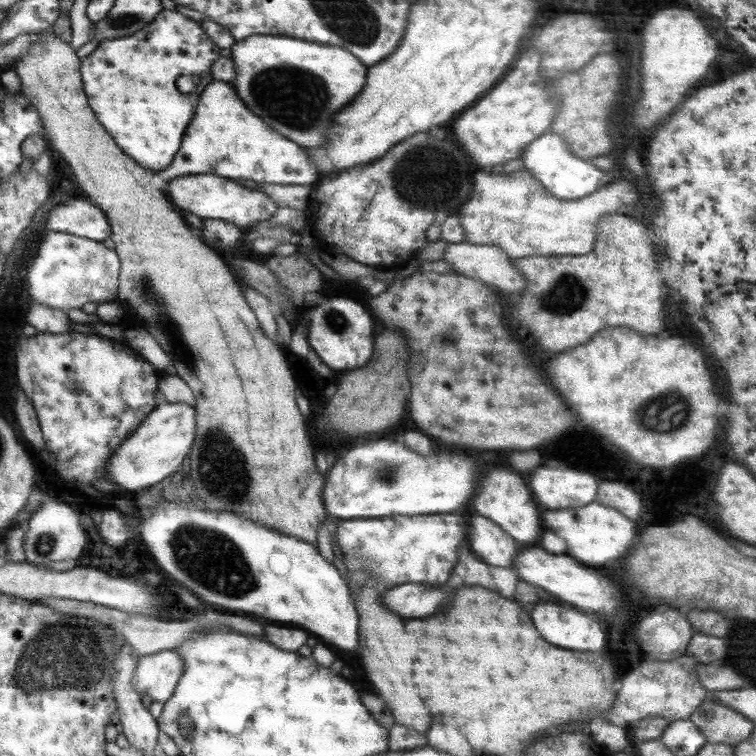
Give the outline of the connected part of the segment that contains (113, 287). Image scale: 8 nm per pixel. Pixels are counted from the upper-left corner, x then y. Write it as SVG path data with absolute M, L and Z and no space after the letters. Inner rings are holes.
M46 232L25 274L26 296L30 302L64 312L82 308L88 302L116 301L118 272L121 272L121 260L115 250L69 233Z

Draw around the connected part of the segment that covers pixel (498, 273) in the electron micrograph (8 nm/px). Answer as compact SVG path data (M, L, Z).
M465 242L448 243L443 252L443 261L448 262L454 272L468 278L482 281L484 284L498 288L510 296L525 289L526 279L513 267L511 259L505 256L503 250L496 246L476 245Z

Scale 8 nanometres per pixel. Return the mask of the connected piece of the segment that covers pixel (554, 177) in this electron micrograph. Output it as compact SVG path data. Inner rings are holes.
M549 130L530 142L524 148L521 158L518 164L524 166L524 169L559 200L576 200L592 194L598 188L600 178L604 176L598 168L594 168L592 164L584 162L584 159L569 152L565 140Z

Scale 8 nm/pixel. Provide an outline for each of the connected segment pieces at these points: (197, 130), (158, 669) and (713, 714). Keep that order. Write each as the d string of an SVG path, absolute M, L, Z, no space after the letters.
M212 81L204 88L194 116L186 127L186 140L182 152L177 152L173 163L160 176L160 184L166 186L174 176L212 174L235 181L236 178L254 180L257 183L288 185L316 185L320 171L309 160L305 147L289 137L282 136L246 106L238 97L232 83Z
M163 650L138 659L133 684L140 697L150 696L154 702L165 703L176 690L185 670L185 661L174 650Z
M709 697L689 719L701 730L705 736L705 742L710 744L735 746L748 740L753 734L752 720L748 720L742 713L721 705Z

